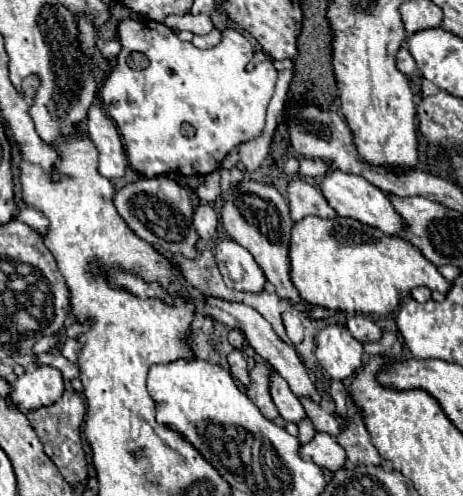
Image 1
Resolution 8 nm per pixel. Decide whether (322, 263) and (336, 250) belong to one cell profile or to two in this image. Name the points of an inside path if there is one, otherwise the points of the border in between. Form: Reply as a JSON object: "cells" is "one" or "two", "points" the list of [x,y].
{"cells":"one","points":[[325,253]]}

